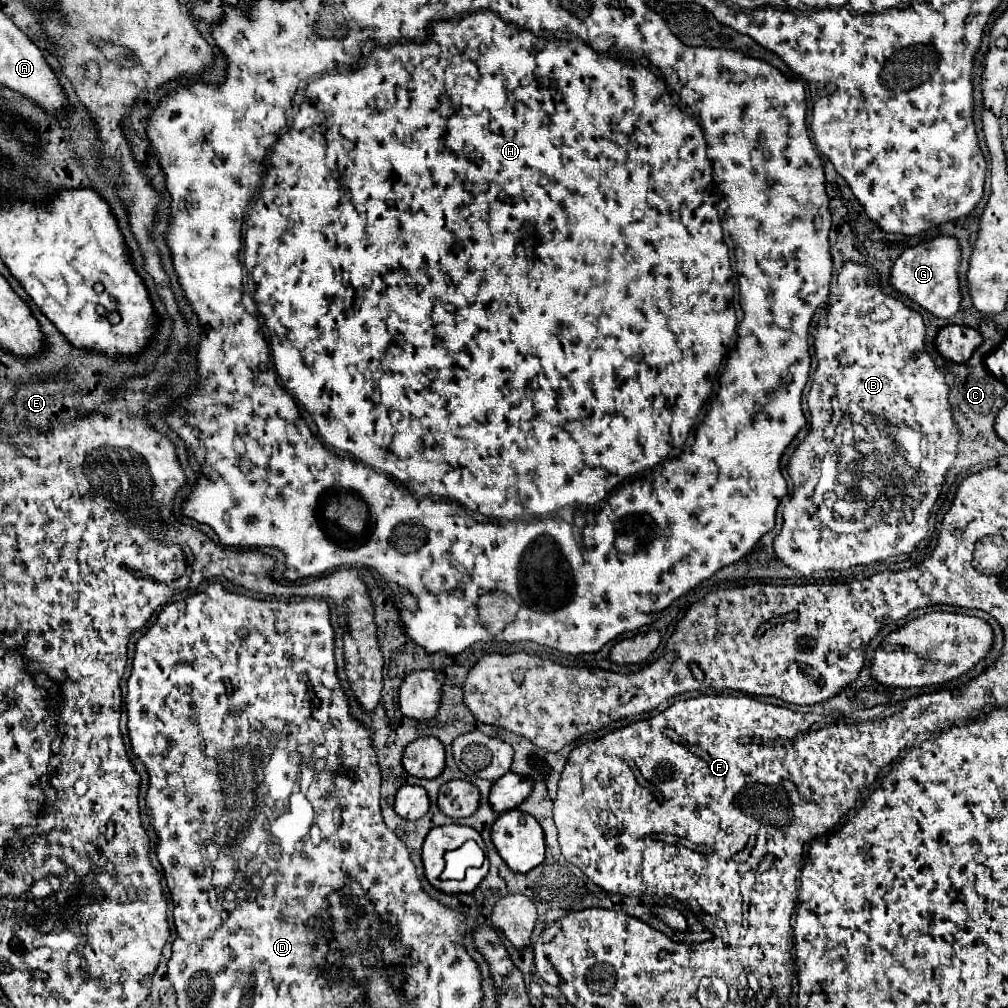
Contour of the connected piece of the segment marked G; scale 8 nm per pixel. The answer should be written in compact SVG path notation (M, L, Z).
M939 235L931 241L925 241L917 247L905 249L891 269L891 285L907 293L923 309L931 311L937 317L949 319L961 309L961 287L959 287L959 263L961 263L961 245L951 235Z

